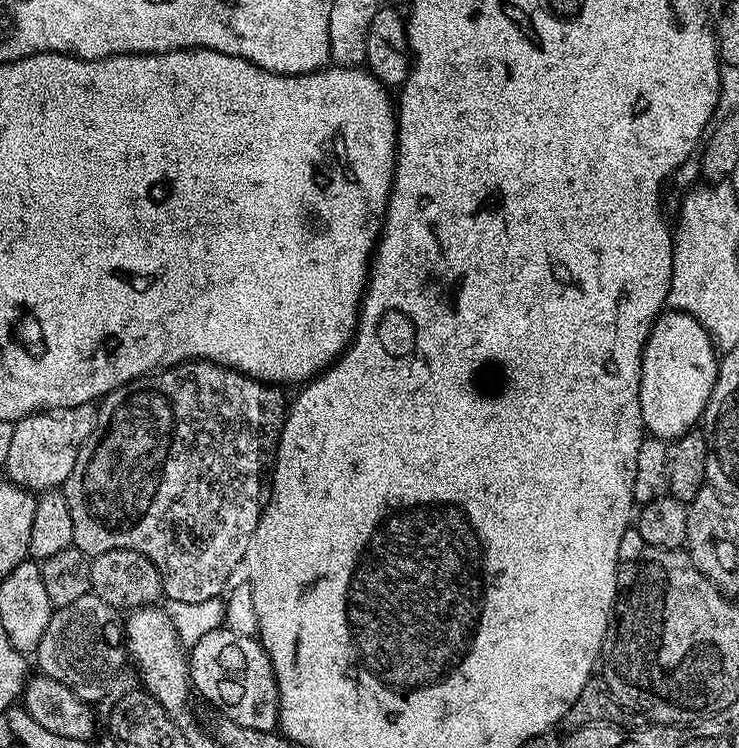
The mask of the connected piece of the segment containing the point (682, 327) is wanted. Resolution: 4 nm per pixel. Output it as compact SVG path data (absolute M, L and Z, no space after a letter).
M675 310L657 316L644 347L640 405L645 429L665 442L693 431L701 423L717 371L718 348L699 321Z

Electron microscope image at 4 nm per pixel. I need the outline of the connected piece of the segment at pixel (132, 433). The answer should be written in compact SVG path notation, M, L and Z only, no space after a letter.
M186 360L182 364L141 376L138 380L131 380L103 397L96 410L94 426L80 447L78 462L74 462L74 470L70 470L70 478L66 478L62 486L70 506L70 519L74 521L74 547L90 558L119 548L134 550L150 558L164 583L163 595L169 601L202 603L219 597L227 589L227 579L233 565L246 560L250 538L254 538L254 526L258 526L258 518L264 510L272 469L276 463L276 447L286 419L286 400L284 404L284 396L280 392L283 391L279 387L266 384L263 380L252 380L225 365L212 364L209 360Z

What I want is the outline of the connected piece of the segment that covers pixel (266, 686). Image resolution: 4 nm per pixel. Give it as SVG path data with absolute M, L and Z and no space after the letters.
M220 627L190 648L188 670L191 687L195 691L197 688L212 703L215 711L242 726L250 726L250 730L271 732L277 727L280 695L276 675L256 636L234 634L228 628Z

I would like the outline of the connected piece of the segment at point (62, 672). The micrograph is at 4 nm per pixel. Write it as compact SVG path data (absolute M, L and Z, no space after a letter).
M91 594L78 598L78 602L70 602L70 606L55 609L50 626L46 626L46 634L42 634L42 642L38 642L34 653L40 667L37 669L72 688L79 700L103 701L108 684L126 664L124 624L121 617L119 620L116 616L119 616L117 609Z

